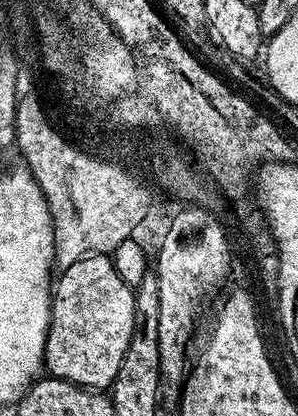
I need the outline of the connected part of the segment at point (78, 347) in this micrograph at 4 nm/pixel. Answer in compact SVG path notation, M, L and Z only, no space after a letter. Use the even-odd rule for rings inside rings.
M112 255L88 256L67 266L56 277L52 291L52 316L49 333L46 336L44 367L50 377L79 384L86 390L105 390L112 385L123 354L131 342L135 330L135 292L115 270Z

